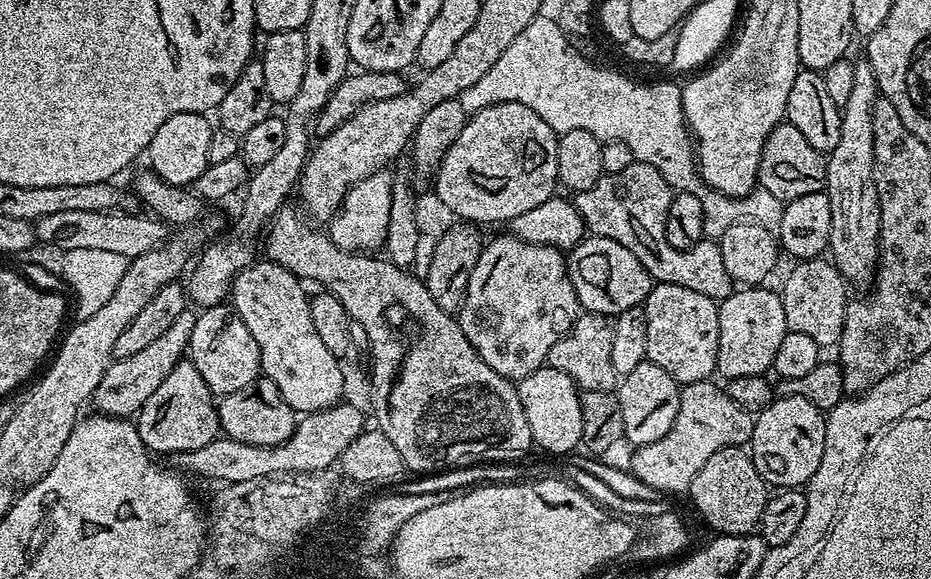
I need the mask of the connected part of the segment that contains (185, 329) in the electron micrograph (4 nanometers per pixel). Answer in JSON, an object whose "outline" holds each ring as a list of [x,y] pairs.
{"outline":[[[192,310],[178,314],[177,320],[170,325],[170,330],[150,342],[150,346],[144,347],[139,354],[134,354],[131,358],[113,360],[91,398],[91,403],[96,404],[95,411],[105,416],[135,417],[146,398],[150,398],[150,394],[154,394],[154,390],[162,386],[166,374],[170,374],[170,370],[174,370],[176,363],[187,353],[190,334],[194,334],[196,317],[197,313]]]}

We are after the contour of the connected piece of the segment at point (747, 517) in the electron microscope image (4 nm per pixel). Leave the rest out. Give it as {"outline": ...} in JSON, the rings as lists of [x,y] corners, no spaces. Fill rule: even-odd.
{"outline":[[[737,446],[723,448],[711,456],[702,470],[694,474],[694,482],[690,482],[687,495],[692,496],[697,514],[713,528],[713,533],[722,536],[751,536],[760,527],[770,488],[758,474],[749,449]]]}

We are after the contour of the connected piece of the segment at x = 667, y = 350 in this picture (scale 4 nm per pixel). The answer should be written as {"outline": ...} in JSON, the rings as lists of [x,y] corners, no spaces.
{"outline":[[[656,282],[642,307],[646,314],[646,358],[651,364],[662,366],[681,386],[707,380],[716,372],[720,313],[717,301],[687,286]]]}

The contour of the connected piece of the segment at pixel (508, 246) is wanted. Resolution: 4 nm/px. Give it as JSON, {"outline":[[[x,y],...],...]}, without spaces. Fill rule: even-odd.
{"outline":[[[511,234],[489,239],[484,245],[474,274],[470,274],[470,286],[466,286],[464,305],[460,307],[458,319],[462,334],[478,350],[482,362],[490,370],[498,370],[505,378],[513,382],[525,380],[534,370],[545,367],[550,346],[565,336],[581,311],[576,301],[576,291],[568,277],[568,261],[565,253],[558,248],[542,246],[534,242],[520,240]]]}

